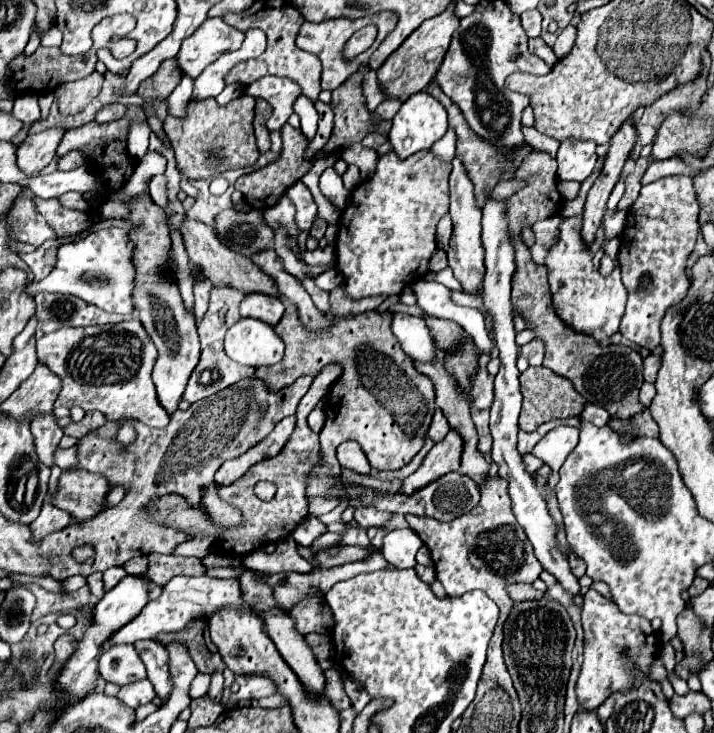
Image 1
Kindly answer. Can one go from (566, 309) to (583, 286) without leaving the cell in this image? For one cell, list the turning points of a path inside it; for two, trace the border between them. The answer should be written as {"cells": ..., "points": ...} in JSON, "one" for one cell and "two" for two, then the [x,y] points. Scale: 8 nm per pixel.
{"cells":"one","points":[[568,291]]}

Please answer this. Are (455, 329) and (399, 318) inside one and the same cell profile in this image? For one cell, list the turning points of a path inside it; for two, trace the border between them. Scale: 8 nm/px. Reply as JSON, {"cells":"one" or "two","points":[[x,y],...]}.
{"cells":"two","points":[[423,317],[425,324],[429,327],[432,339],[435,341],[435,346],[437,350]]}

